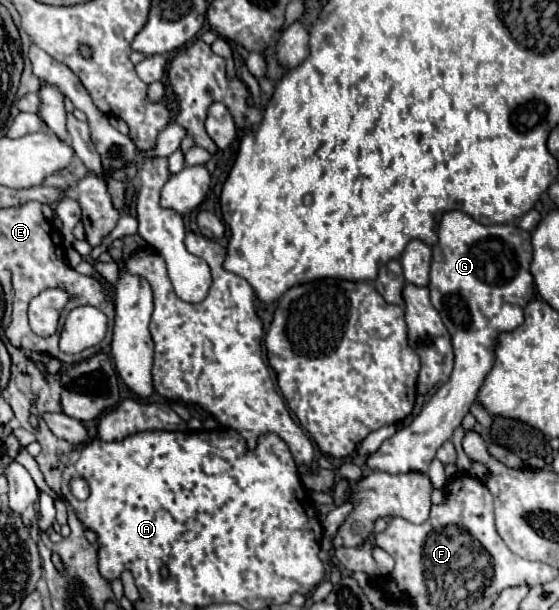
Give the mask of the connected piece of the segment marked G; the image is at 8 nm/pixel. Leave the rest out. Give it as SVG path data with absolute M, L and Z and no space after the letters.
M450 210L442 216L438 228L438 244L432 246L432 266L430 266L430 300L434 308L440 312L442 322L446 324L452 346L454 346L454 370L448 382L444 382L432 400L422 408L422 412L412 420L410 426L398 430L390 440L386 440L378 452L366 456L366 466L370 470L380 470L388 474L406 474L406 472L422 472L426 474L430 462L436 456L436 450L452 438L452 432L460 426L462 418L470 410L476 400L476 392L482 386L486 374L494 364L494 340L500 332L514 330L524 322L524 306L534 296L534 278L530 274L532 246L530 232L518 228L516 224L494 224L482 226L474 218L466 216L466 212Z

